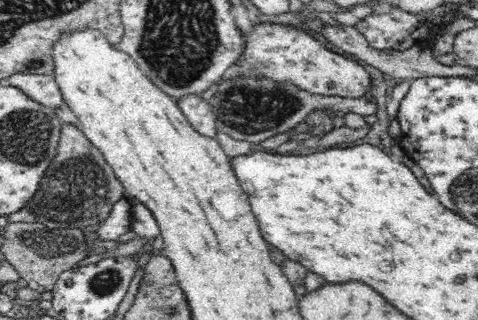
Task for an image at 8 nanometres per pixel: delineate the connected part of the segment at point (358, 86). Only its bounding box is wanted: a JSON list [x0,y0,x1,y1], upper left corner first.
[233,23,372,97]

